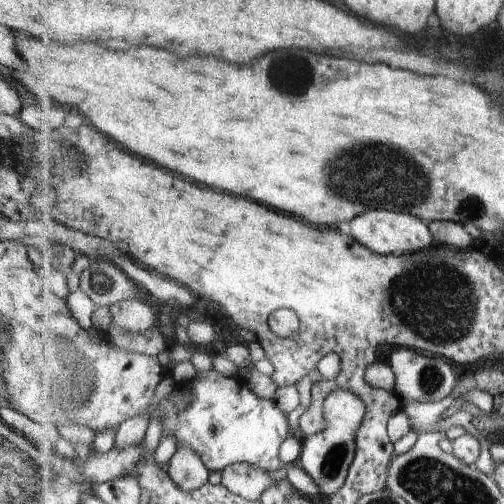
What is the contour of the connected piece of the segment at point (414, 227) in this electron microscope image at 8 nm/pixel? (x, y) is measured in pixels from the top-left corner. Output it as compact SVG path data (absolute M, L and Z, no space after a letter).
M371 210L357 216L350 222L352 237L365 244L376 254L389 256L391 254L416 253L435 244L435 238L427 226L427 222L419 220L413 214L397 214L389 210Z

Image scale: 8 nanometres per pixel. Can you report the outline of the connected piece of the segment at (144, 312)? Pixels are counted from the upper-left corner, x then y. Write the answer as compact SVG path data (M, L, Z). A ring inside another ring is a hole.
M140 296L121 300L111 306L111 325L123 328L128 334L149 332L157 326L155 312L151 306L142 304Z

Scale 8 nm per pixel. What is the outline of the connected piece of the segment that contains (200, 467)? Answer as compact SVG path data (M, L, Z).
M181 446L166 467L180 488L194 492L210 482L210 471L203 458L191 446Z

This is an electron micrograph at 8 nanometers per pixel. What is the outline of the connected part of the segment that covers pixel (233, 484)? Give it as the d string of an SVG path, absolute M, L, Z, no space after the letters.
M247 462L231 464L221 471L221 485L241 498L261 501L265 490L275 484L267 473L263 468Z

